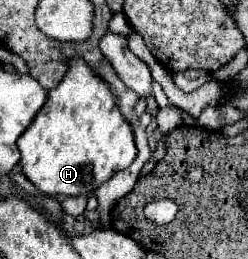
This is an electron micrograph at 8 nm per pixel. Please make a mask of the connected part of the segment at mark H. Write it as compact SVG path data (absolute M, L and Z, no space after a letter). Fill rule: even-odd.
M74 59L60 85L48 91L44 107L36 115L30 129L24 131L18 139L18 149L22 155L22 173L28 177L28 181L44 195L60 197L80 197L86 193L94 193L102 183L110 181L114 173L130 167L136 157L132 127L122 117L110 87L102 79L98 79L82 59Z

